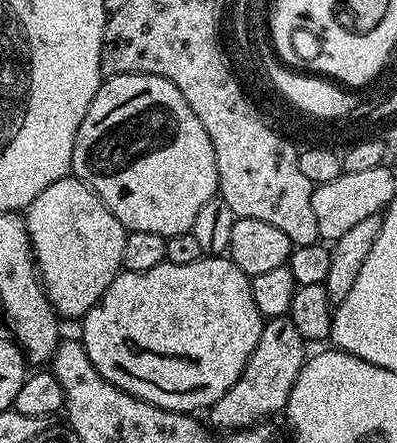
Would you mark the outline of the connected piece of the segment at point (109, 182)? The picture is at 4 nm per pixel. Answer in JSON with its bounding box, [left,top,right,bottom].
[70,74,218,238]

